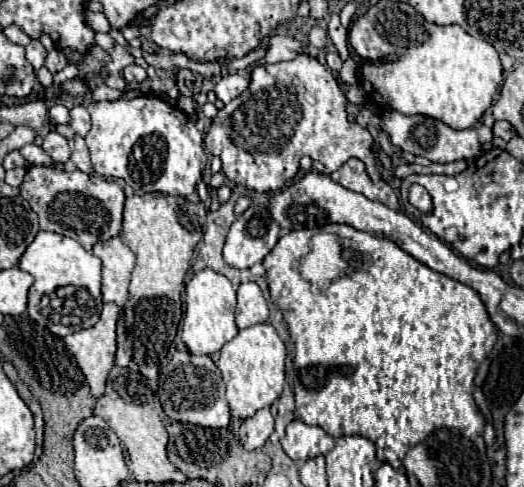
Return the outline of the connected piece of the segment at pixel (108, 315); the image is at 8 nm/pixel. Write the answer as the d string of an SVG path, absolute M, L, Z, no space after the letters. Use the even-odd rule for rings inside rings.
M104 304L102 314L100 314L100 320L92 328L74 332L74 334L70 334L70 336L64 338L66 348L74 354L74 358L78 362L82 374L86 376L86 382L88 382L94 398L100 398L104 394L108 372L114 366L114 354L116 354L116 320L118 320L118 314L120 314L120 308L118 306Z

